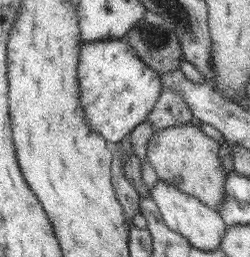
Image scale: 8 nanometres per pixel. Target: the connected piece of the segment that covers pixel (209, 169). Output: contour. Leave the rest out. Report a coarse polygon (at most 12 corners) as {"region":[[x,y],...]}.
{"region":[[195,125],[153,131],[159,180],[216,211],[227,175]]}

